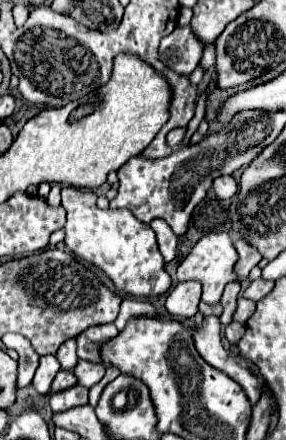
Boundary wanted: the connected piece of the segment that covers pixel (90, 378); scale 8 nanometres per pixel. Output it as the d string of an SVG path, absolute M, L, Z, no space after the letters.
M80 360L74 368L74 374L78 378L78 384L80 386L86 386L86 388L92 388L96 382L102 380L104 376L104 366L102 364L92 364L88 360Z

